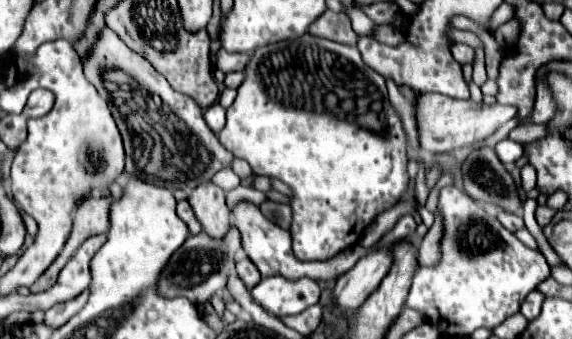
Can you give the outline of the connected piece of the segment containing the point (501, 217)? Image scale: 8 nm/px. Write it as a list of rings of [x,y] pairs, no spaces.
[[[499,210],[499,212],[497,212],[497,220],[499,220],[509,232],[515,232],[515,230],[519,230],[519,228],[523,226],[523,218],[521,218],[519,214],[509,214],[509,212],[505,212],[505,210]]]

